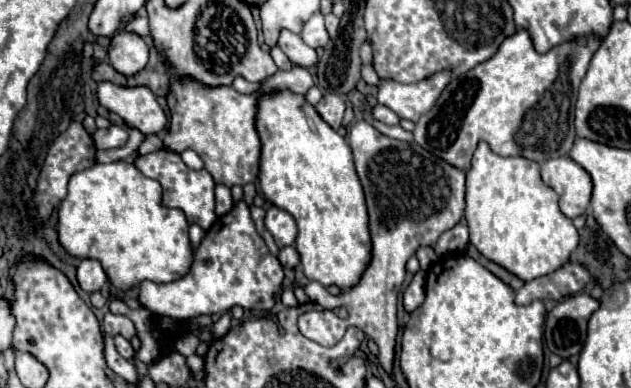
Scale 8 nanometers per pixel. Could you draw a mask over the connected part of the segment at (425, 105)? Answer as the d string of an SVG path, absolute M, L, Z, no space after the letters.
M449 69L435 73L419 83L409 83L409 85L381 79L377 85L375 99L377 103L395 111L401 119L409 119L415 123L423 113L427 113L435 105L437 97L449 85L449 81L451 81Z

